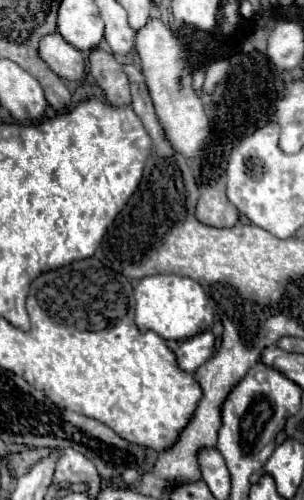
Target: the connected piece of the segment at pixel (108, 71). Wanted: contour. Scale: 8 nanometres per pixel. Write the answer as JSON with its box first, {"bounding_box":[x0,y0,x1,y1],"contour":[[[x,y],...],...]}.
{"bounding_box":[88,48,130,106],"contour":[[[100,48],[88,54],[88,68],[96,84],[102,88],[110,106],[128,106],[130,104],[130,86],[124,72],[124,66],[116,60],[114,54]]]}

